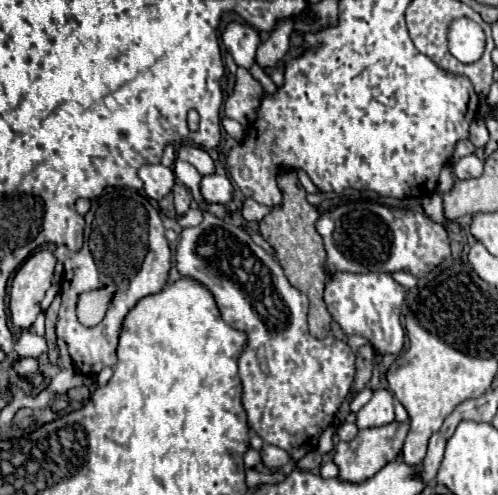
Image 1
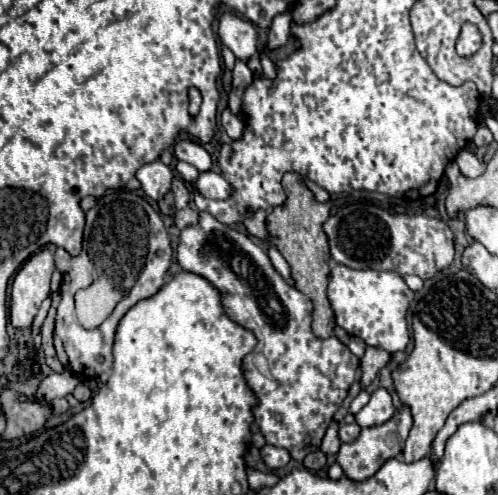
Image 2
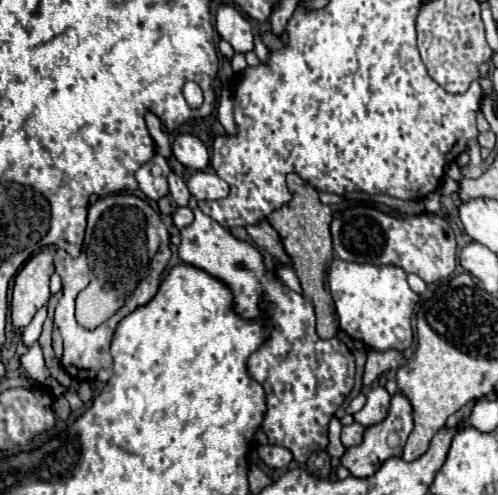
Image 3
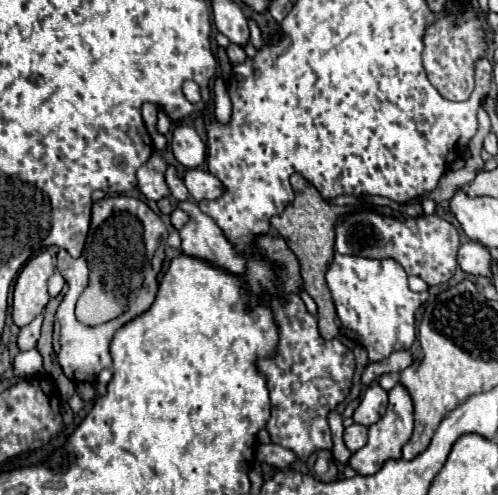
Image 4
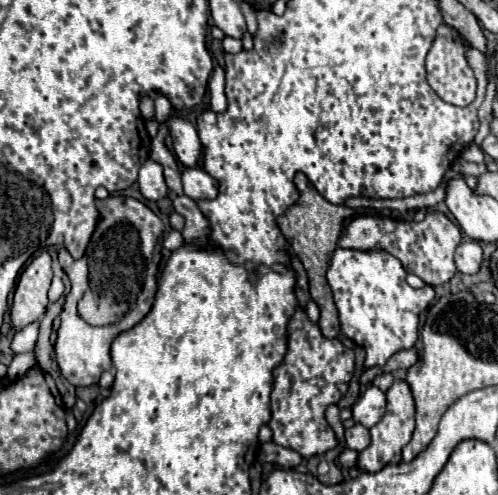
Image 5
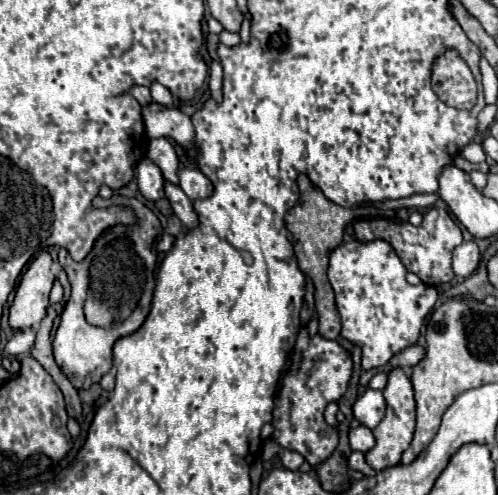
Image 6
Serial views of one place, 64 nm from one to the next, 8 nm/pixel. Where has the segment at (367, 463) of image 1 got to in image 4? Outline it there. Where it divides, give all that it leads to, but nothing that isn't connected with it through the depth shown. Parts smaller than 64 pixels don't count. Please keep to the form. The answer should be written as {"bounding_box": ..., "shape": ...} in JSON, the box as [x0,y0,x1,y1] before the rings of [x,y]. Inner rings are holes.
{"bounding_box":[350,384,414,474],"shape":[[[396,384],[390,392],[390,404],[388,404],[388,410],[386,414],[382,416],[380,422],[372,424],[368,428],[368,444],[364,448],[360,448],[358,452],[352,454],[350,458],[350,466],[358,472],[358,474],[376,474],[384,462],[388,460],[400,460],[402,458],[402,446],[410,440],[412,436],[412,428],[414,428],[414,404],[412,404],[412,398],[408,394],[408,390],[402,386],[402,384]]]}

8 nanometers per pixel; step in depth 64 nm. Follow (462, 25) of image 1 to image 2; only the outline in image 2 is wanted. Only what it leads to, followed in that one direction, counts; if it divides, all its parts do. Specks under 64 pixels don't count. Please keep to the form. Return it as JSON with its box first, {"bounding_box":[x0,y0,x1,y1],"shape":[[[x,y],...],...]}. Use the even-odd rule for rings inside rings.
{"bounding_box":[456,24,482,56],"shape":[[[464,24],[462,34],[460,34],[460,40],[456,44],[456,50],[460,52],[460,56],[474,54],[480,48],[480,44],[482,44],[482,38],[480,38],[480,32],[476,30],[476,26]]]}

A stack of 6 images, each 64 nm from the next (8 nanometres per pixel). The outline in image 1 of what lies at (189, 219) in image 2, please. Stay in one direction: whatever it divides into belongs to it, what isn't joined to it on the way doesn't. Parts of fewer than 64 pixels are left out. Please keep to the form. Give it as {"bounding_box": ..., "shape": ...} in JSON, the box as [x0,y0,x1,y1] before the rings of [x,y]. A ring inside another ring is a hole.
{"bounding_box":[178,208,202,228],"shape":[[[190,208],[186,214],[182,214],[178,218],[178,224],[182,228],[188,228],[188,226],[198,226],[200,220],[202,220],[202,210],[200,208]]]}

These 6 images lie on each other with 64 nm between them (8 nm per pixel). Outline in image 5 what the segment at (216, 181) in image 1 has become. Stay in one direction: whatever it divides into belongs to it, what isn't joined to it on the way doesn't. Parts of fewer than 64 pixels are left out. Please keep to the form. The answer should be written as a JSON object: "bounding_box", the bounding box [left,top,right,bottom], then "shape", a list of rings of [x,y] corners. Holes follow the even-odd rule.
{"bounding_box":[182,168,218,200],"shape":[[[186,168],[182,172],[182,186],[184,186],[184,194],[190,196],[192,200],[216,198],[218,194],[216,180],[208,176],[202,168]]]}

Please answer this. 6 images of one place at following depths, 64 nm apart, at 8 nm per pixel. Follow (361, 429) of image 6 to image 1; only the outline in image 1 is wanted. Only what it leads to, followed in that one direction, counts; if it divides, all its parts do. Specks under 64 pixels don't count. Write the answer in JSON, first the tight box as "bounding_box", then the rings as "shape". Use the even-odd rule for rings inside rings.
{"bounding_box":[336,422,358,440],"shape":[[[344,422],[344,424],[338,424],[338,426],[336,426],[336,436],[338,436],[340,440],[352,440],[356,434],[358,434],[358,426],[356,426],[356,424]]]}

